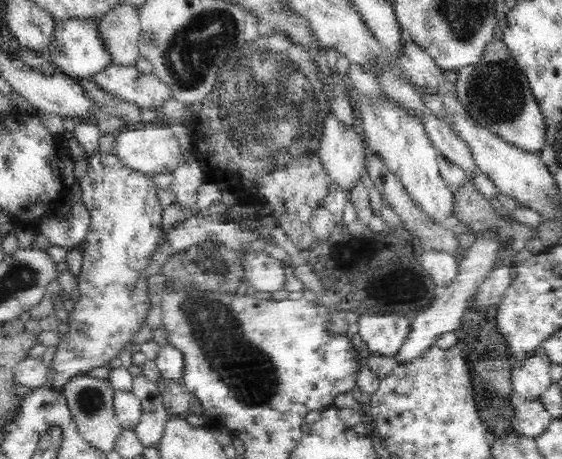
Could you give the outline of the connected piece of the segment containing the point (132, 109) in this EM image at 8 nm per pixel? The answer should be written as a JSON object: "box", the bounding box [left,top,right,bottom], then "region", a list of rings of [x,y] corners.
{"box":[77,78,156,125],"region":[[[91,78],[77,81],[81,82],[81,86],[85,88],[85,92],[87,92],[95,102],[103,106],[103,109],[108,113],[109,117],[115,116],[126,119],[132,125],[139,120],[145,122],[156,121],[155,110],[141,110],[140,107],[137,107],[136,105],[127,103],[118,97],[113,97],[112,95],[105,93],[102,89],[99,89]]]}

